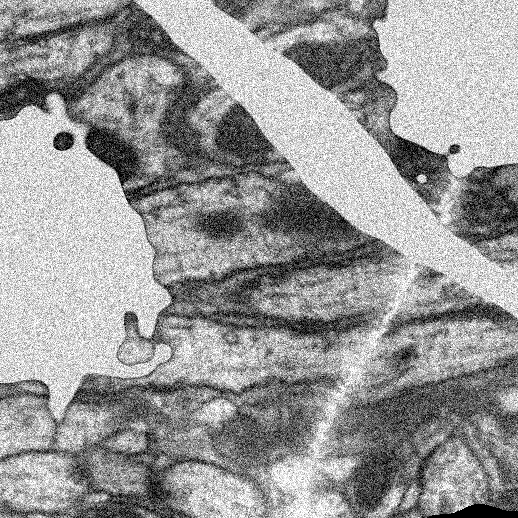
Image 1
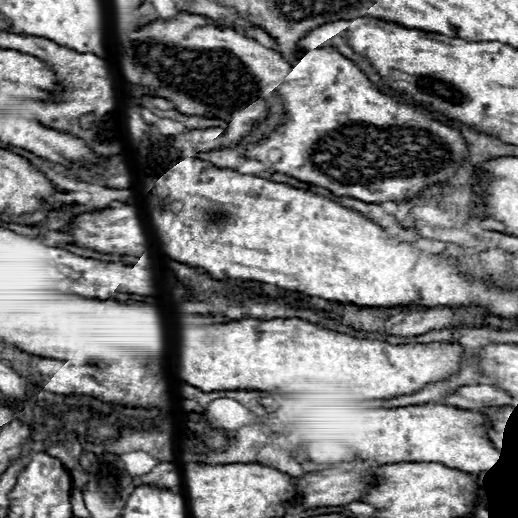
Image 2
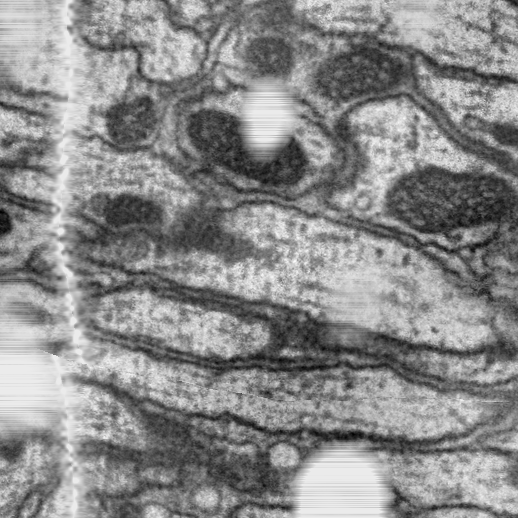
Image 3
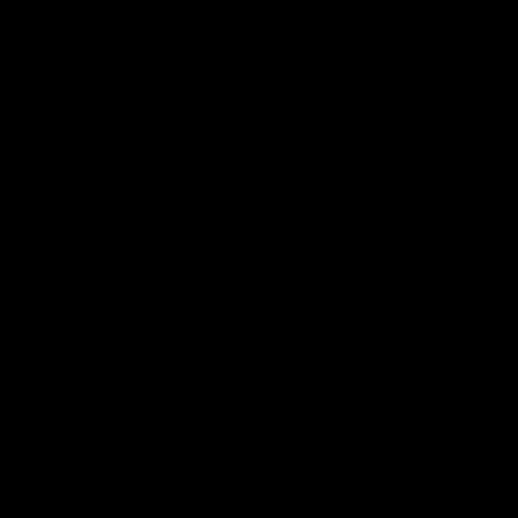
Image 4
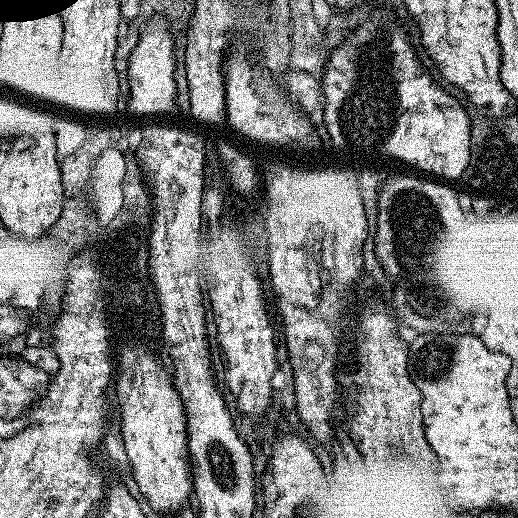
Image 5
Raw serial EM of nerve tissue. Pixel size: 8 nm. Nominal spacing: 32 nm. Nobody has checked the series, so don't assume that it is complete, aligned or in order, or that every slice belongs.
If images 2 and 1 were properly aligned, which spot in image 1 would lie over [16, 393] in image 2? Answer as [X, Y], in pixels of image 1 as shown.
[508, 407]

